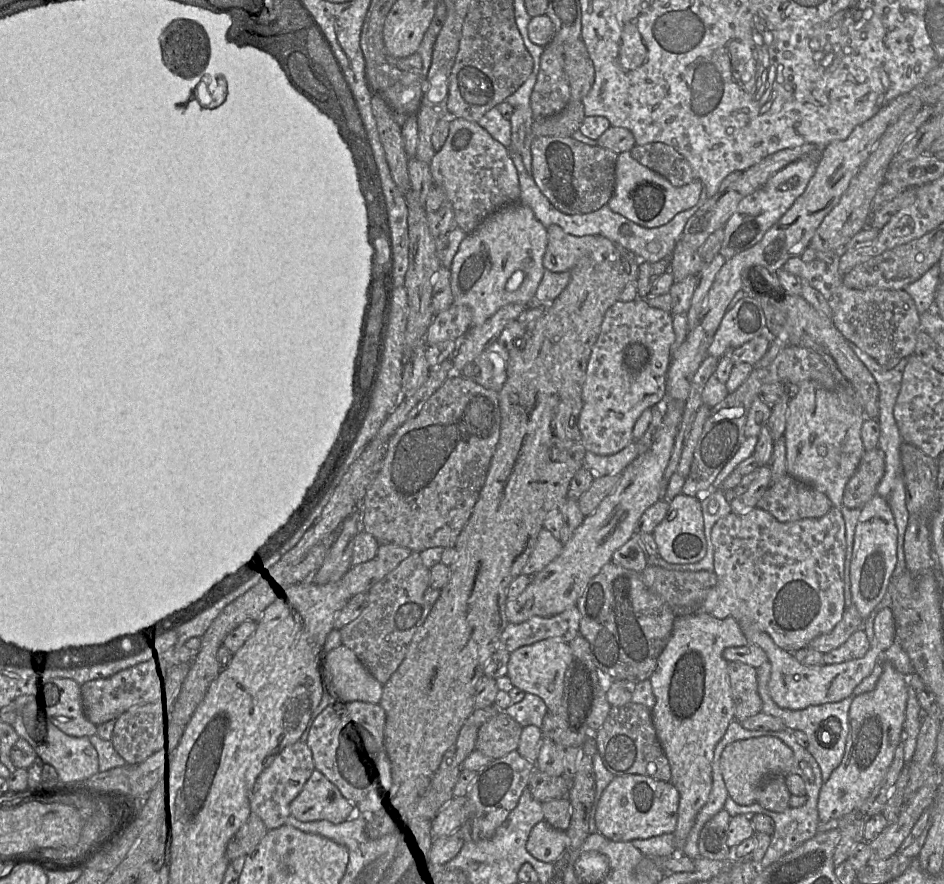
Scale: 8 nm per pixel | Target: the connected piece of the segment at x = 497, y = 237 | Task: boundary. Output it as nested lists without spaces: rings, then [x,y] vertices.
[[[521,202],[507,205],[488,216],[472,233],[466,235],[453,259],[451,290],[454,304],[471,310],[471,327],[480,326],[499,309],[509,304],[528,305],[535,300],[535,293],[545,268],[543,257],[547,247],[547,228],[537,220],[533,211]]]

